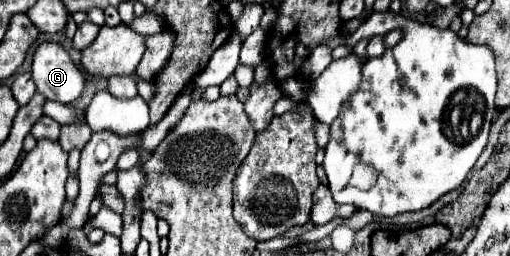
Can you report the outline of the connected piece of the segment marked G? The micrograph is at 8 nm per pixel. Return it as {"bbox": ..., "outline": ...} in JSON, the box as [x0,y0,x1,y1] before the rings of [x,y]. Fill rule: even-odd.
{"bbox":[33,43,85,103],"outline":[[[43,43],[33,55],[37,91],[57,103],[73,103],[85,91],[85,73],[59,43]]]}

